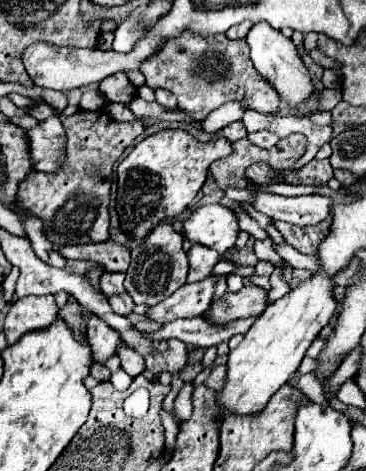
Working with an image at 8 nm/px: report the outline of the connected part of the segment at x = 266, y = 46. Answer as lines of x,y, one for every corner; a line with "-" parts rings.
257,22
251,26
251,30
247,34
247,44
251,48
251,60
253,60
255,68
259,70
259,74
263,78
267,78
267,82
271,82
271,86
277,88
279,96
283,100
287,100
291,106
301,104
313,92
309,72
305,68
303,60
297,56
297,48
291,38
283,36
279,30
273,30
267,22

